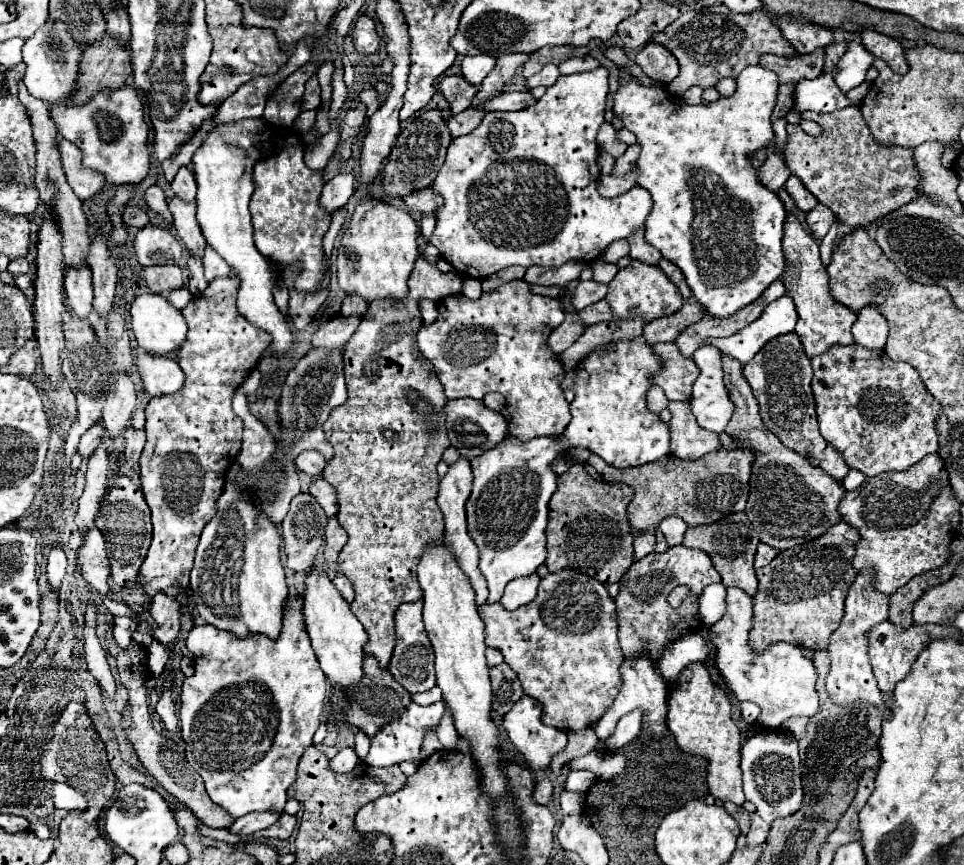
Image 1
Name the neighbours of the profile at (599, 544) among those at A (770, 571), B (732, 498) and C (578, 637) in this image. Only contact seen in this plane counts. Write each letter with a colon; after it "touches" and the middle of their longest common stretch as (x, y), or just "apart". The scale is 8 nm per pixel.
A: apart
B: touches (629, 501)
C: touches (582, 572)

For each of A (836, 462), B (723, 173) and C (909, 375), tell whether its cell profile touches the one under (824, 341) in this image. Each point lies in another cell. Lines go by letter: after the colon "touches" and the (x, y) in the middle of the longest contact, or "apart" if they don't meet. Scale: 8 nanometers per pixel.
A: touches (802, 345)
B: touches (781, 246)
C: touches (830, 348)

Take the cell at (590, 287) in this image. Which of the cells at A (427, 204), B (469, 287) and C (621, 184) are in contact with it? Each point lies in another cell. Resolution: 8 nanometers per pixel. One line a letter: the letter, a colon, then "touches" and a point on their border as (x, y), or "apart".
A: apart
B: apart
C: apart

